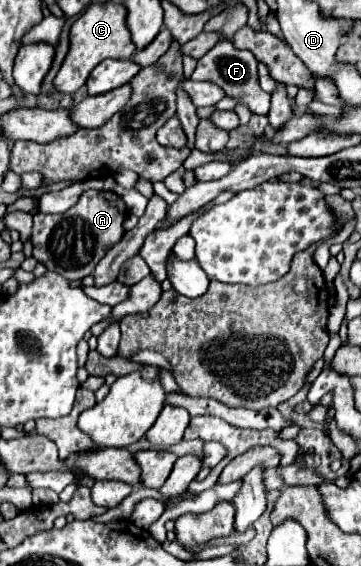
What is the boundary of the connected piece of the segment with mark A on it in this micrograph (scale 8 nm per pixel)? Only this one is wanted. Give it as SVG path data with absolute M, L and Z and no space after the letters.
M87 190L81 194L79 202L63 214L35 214L31 234L33 256L43 262L47 270L71 282L79 282L89 276L107 250L123 238L127 211L124 201L115 192Z

